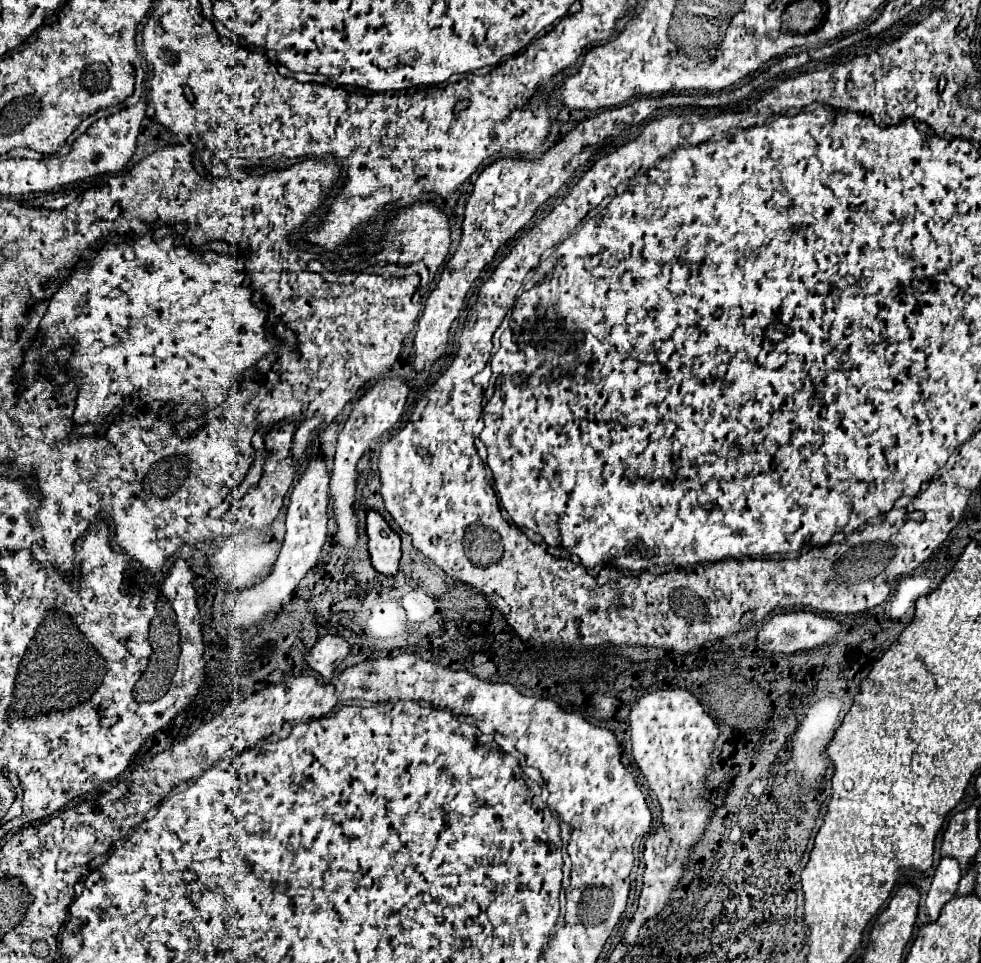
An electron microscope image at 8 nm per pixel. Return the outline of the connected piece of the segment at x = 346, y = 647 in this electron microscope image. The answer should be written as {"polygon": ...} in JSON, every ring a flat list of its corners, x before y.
{"polygon":[[324,636,306,656,306,662,312,670,324,676,324,682,330,682,334,670,342,664,342,660,348,654,350,654,350,644,342,636]]}

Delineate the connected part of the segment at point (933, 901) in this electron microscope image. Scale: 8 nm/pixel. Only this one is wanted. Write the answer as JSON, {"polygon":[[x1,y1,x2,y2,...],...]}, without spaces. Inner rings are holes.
{"polygon":[[942,858,942,862,936,868,936,874,932,878,930,892,926,896,926,906,930,920,934,922,942,910,942,906,956,896,958,880,962,878,962,870,954,858]]}

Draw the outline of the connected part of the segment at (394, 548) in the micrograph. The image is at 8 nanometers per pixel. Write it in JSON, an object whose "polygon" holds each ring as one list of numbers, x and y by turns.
{"polygon":[[374,510,368,512,366,532,368,532,368,550,374,570,378,570,384,576,394,576,398,572,402,558,400,536]]}

